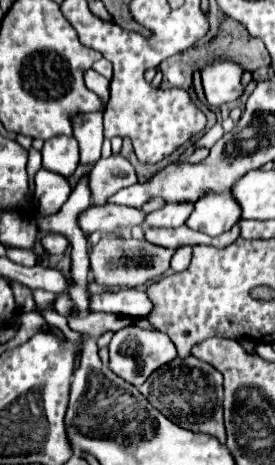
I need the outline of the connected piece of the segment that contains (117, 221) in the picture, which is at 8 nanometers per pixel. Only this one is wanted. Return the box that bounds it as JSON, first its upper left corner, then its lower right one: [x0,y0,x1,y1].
[78,204,144,232]

